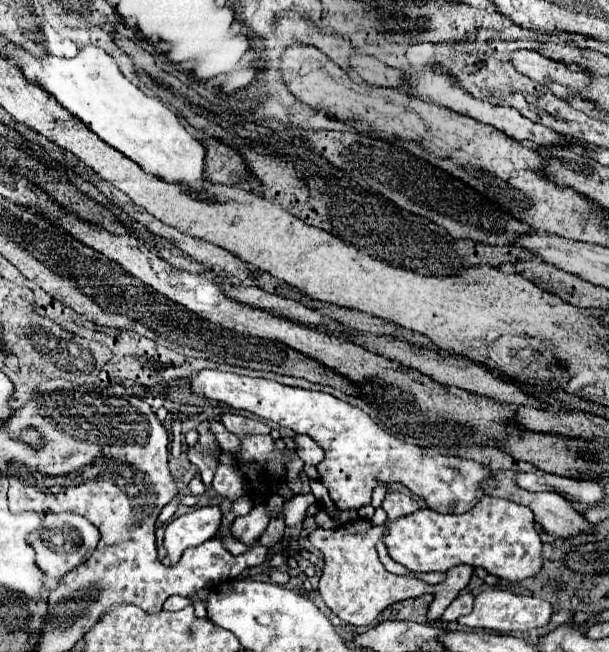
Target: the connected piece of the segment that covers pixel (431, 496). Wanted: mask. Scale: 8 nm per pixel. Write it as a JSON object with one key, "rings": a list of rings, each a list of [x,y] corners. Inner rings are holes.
{"rings":[[[210,369],[194,373],[190,377],[190,389],[200,397],[222,401],[234,409],[250,411],[260,419],[288,427],[294,433],[306,433],[318,441],[326,451],[322,463],[318,465],[320,481],[328,487],[330,497],[340,511],[368,505],[376,481],[386,485],[396,481],[404,483],[414,495],[424,499],[426,505],[438,513],[466,513],[484,495],[478,483],[490,475],[490,469],[470,459],[438,455],[430,447],[404,443],[402,439],[396,439],[378,427],[368,413],[352,407],[346,401],[340,401],[334,395],[290,387],[262,377],[244,377]]]}

